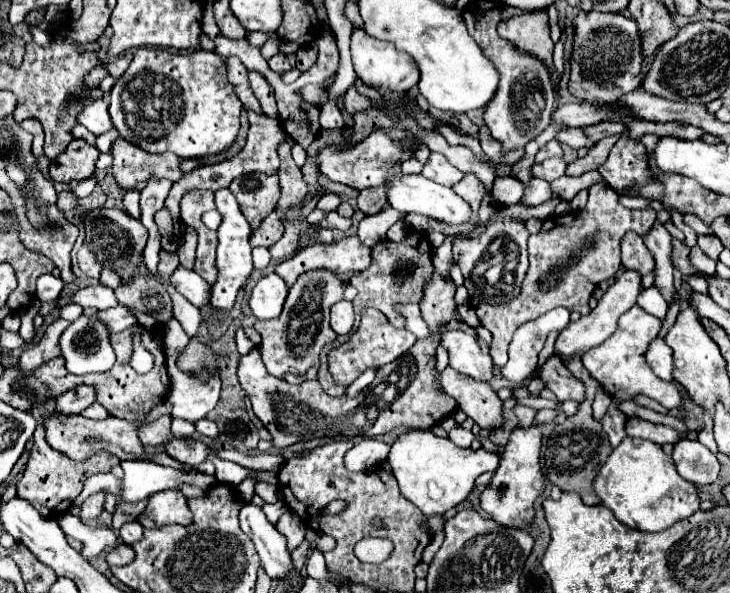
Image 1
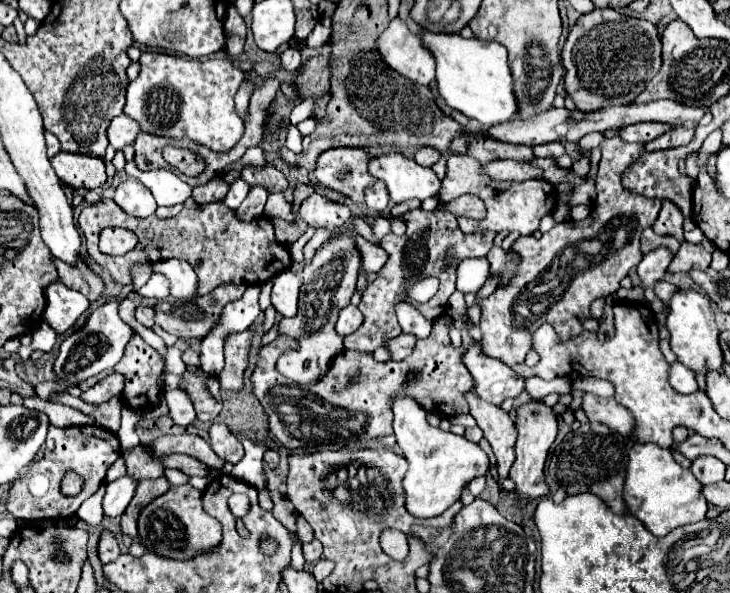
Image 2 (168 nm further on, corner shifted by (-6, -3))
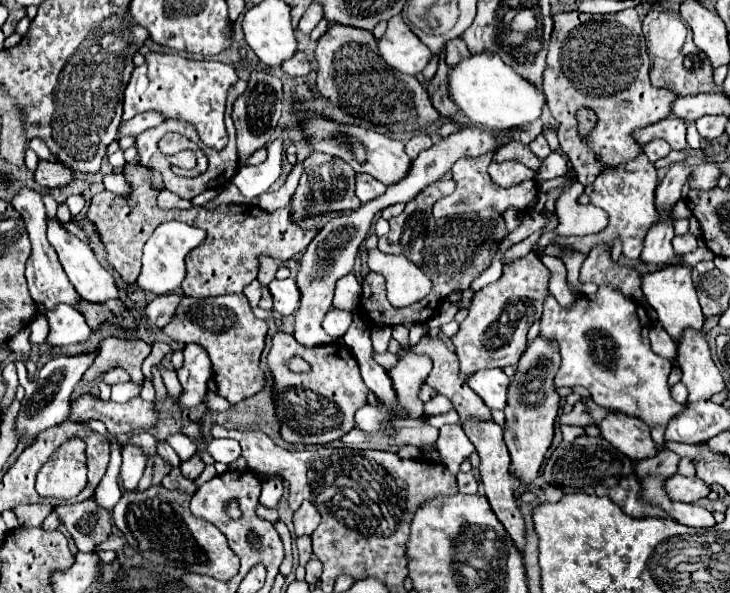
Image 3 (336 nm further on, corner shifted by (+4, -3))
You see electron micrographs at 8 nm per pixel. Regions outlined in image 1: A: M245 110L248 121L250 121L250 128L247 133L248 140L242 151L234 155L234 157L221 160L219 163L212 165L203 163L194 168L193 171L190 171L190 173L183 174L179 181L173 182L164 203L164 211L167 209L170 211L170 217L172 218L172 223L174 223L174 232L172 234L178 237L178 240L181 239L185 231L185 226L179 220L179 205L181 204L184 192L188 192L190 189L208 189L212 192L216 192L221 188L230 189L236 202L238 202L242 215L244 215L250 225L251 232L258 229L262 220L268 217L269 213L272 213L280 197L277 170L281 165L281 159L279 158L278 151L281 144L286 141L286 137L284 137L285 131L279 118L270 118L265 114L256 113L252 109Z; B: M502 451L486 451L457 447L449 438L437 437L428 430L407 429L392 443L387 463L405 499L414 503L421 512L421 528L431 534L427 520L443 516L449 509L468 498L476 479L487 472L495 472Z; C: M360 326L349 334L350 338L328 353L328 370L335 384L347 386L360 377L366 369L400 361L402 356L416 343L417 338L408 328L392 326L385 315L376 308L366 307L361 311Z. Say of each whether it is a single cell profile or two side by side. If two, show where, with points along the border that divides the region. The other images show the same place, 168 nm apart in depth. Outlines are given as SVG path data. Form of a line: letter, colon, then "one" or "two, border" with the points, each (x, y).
A: two, border (276, 174), (263, 172), (240, 174), (226, 187)
B: one
C: one

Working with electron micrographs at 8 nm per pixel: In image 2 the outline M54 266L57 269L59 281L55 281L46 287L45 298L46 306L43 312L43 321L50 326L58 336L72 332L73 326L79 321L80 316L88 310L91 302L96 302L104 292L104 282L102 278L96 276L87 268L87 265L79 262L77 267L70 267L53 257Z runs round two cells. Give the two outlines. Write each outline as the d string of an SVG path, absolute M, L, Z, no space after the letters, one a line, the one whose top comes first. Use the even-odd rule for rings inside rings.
M53 257L53 262L58 272L59 281L62 281L67 288L80 292L86 296L90 303L96 302L101 297L106 286L102 282L102 278L91 272L87 265L79 262L77 267L70 267L56 257Z
M55 281L47 286L45 298L43 321L58 336L72 332L73 326L90 306L86 296L67 288L62 281Z

